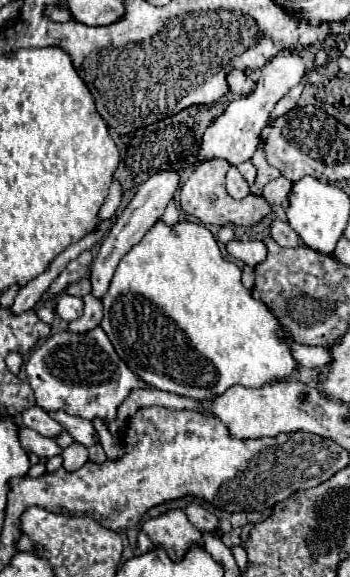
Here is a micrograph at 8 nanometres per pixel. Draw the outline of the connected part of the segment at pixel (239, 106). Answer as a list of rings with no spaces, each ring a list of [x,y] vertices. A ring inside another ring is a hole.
[[[296,53],[276,55],[274,59],[270,59],[262,67],[254,93],[244,99],[232,101],[226,107],[226,111],[206,129],[206,133],[202,137],[200,157],[202,159],[226,159],[230,165],[240,165],[242,161],[248,161],[256,151],[256,145],[260,141],[260,133],[262,133],[264,125],[268,123],[270,111],[294,85],[300,83],[304,73],[306,73],[304,59]]]

